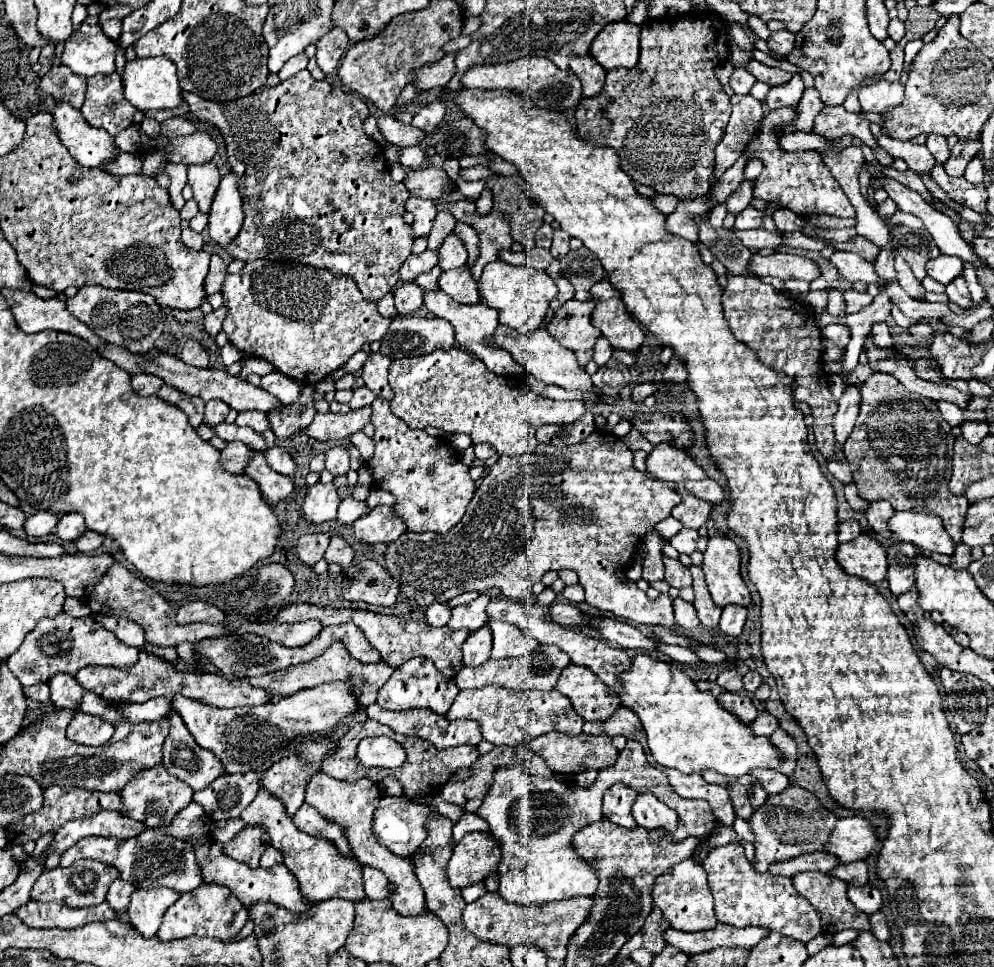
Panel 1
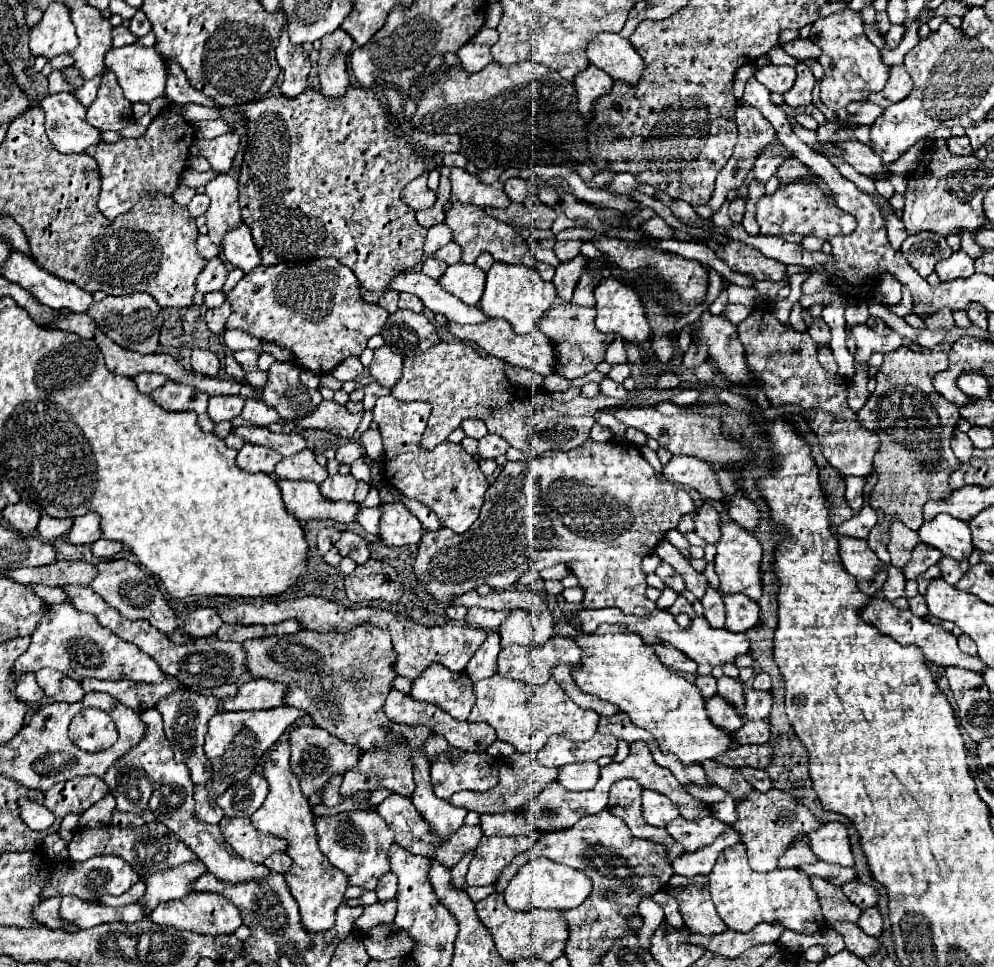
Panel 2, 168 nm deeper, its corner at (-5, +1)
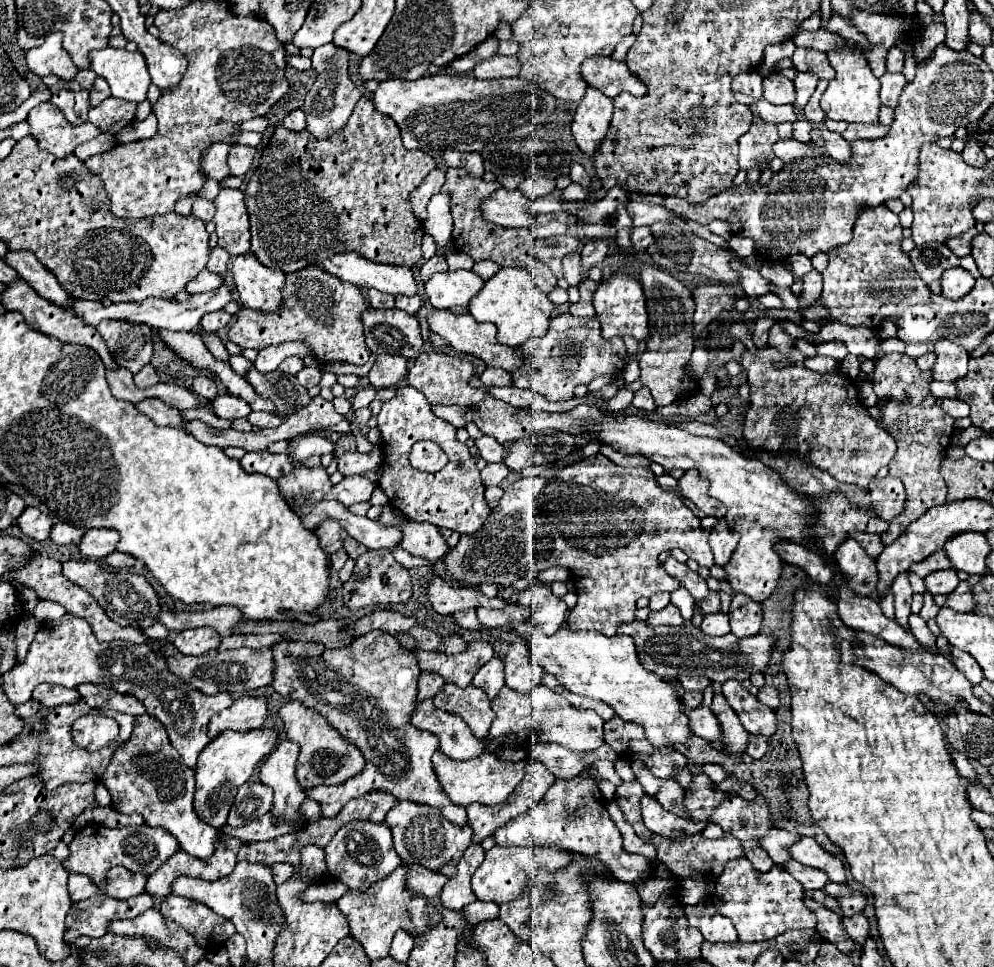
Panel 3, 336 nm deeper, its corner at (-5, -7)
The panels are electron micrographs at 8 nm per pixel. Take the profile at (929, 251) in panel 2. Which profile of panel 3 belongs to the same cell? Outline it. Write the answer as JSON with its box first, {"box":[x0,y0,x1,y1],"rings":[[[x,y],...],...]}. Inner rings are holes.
{"box":[909,244,959,284],"rings":[[[945,244],[917,246],[917,248],[911,250],[909,258],[915,264],[915,270],[917,270],[919,278],[925,284],[931,284],[933,280],[939,280],[945,270],[959,266],[959,258]]]}

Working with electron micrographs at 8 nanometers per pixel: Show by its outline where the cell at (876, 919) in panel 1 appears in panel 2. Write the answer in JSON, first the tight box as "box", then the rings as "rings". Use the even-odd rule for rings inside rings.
{"box":[859,908,883,936],"rings":[[[869,908],[869,910],[863,910],[861,918],[859,918],[859,926],[863,932],[871,934],[871,936],[881,936],[883,932],[883,918],[881,918],[881,912],[877,908]]]}

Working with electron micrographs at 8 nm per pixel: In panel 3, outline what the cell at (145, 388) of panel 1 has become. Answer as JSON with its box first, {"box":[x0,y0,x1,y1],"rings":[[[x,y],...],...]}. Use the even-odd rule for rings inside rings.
{"box":[135,364,159,388],"rings":[[[147,364],[145,368],[141,368],[137,374],[135,374],[135,386],[137,388],[149,388],[153,384],[157,384],[159,378],[157,378],[157,372],[151,364]]]}

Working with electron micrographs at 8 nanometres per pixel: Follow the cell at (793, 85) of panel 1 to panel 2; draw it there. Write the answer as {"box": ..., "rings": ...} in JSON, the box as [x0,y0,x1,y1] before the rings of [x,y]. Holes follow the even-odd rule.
{"box":[783,64,815,112],"rings":[[[797,64],[795,70],[797,70],[797,80],[793,88],[783,94],[783,100],[785,100],[785,106],[789,106],[791,110],[807,112],[811,108],[811,90],[813,90],[815,78],[805,64]]]}

